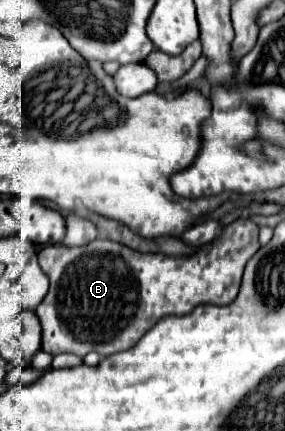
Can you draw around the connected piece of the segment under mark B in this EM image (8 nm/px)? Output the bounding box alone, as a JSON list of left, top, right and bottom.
[36,218,260,356]

